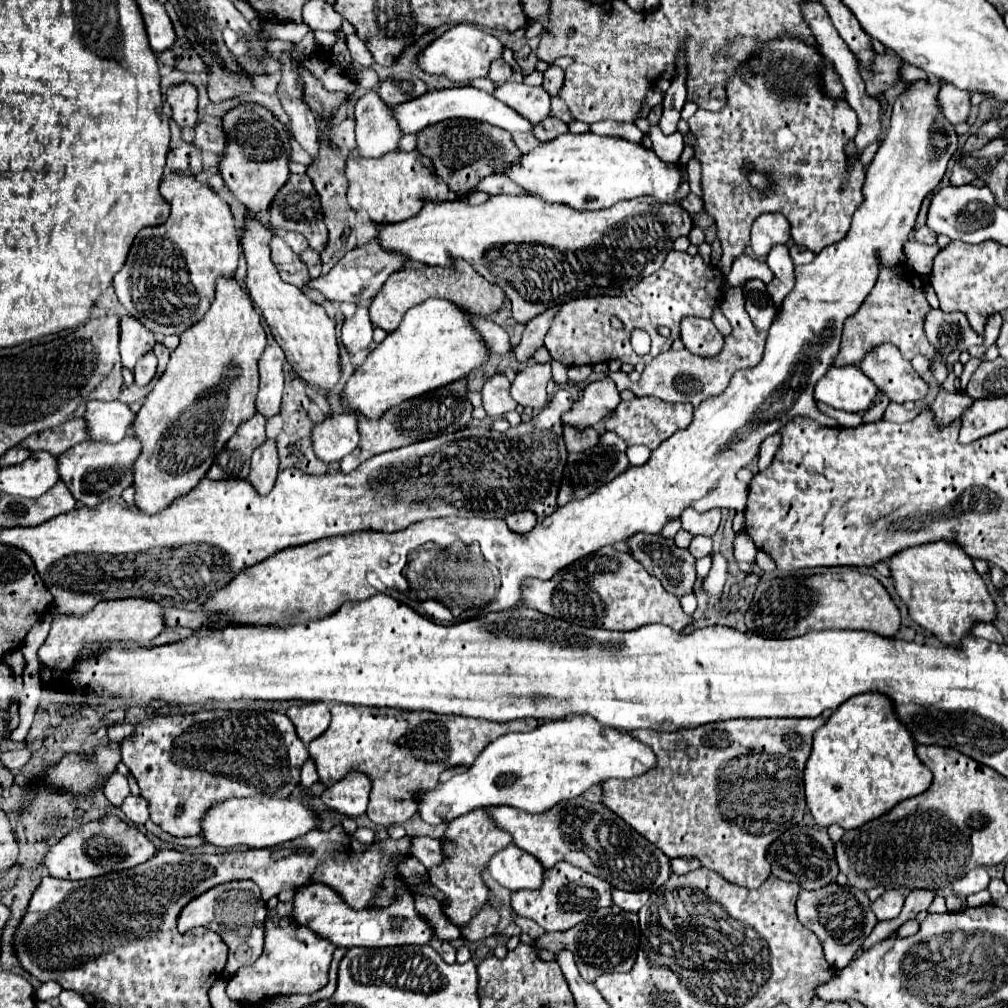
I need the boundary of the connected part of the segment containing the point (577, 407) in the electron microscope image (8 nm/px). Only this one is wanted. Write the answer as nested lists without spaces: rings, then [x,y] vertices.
[[[609,378],[595,380],[585,386],[583,398],[573,404],[569,412],[563,414],[565,424],[573,424],[577,428],[593,426],[605,416],[609,416],[619,406],[619,390],[615,388],[615,382]]]

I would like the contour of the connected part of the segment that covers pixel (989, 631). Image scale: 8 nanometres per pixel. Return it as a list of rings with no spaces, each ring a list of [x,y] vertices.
[[[977,622],[977,624],[971,628],[971,634],[973,634],[973,636],[987,638],[987,640],[997,642],[997,644],[1003,642],[1003,636],[999,634],[999,630],[997,630],[993,624],[987,624],[987,622]]]

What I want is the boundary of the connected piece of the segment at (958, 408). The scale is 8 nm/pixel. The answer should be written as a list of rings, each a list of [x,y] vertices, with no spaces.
[[[943,388],[939,390],[931,412],[935,416],[935,422],[939,422],[941,426],[951,424],[955,418],[959,418],[963,414],[963,410],[971,404],[973,400],[967,394],[959,394],[959,392],[945,392]]]

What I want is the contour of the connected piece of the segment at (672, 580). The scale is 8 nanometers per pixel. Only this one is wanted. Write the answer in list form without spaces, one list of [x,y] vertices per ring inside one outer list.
[[[635,534],[627,540],[631,554],[635,560],[639,560],[647,572],[651,572],[655,578],[661,580],[663,588],[671,592],[677,598],[683,598],[685,594],[693,592],[693,582],[697,578],[695,574],[695,558],[689,554],[689,550],[677,548],[677,544],[663,536],[649,536],[649,534]]]

